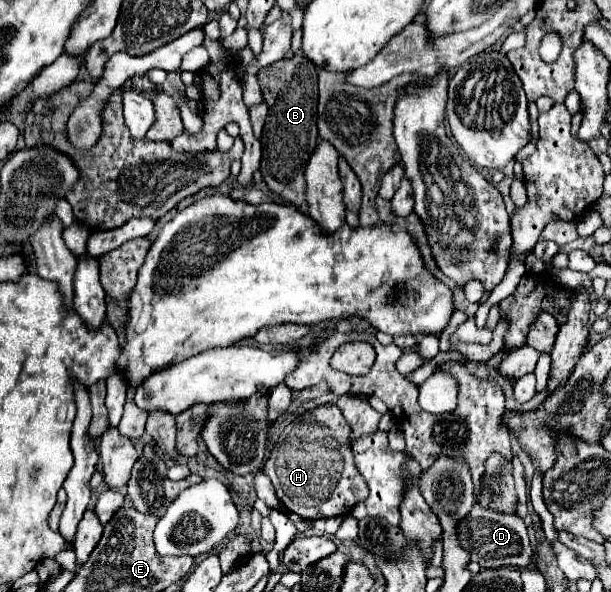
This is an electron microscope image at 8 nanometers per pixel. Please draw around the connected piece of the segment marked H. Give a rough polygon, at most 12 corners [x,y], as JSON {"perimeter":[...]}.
{"perimeter":[[336,404],[296,418],[264,464],[306,518],[344,516],[368,486]]}

